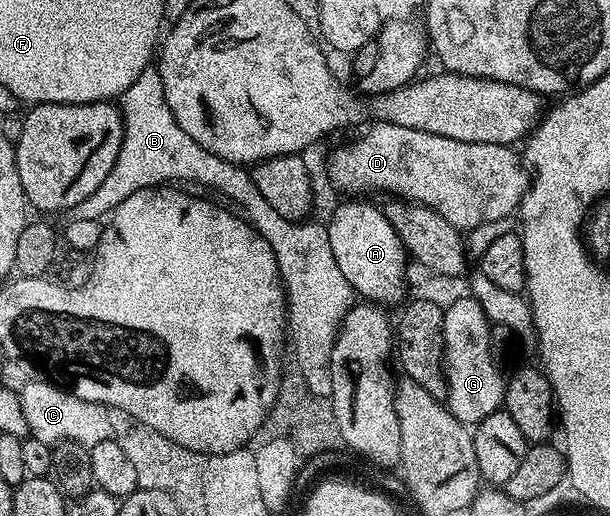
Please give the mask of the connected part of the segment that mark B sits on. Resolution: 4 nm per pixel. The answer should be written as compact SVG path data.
M159 68L144 69L142 75L138 75L138 79L134 79L134 83L130 83L130 87L120 94L118 104L120 114L124 116L124 138L118 159L114 159L114 167L110 167L110 175L102 179L98 191L71 209L71 219L103 222L118 207L118 203L134 195L134 191L154 189L165 183L193 181L204 191L215 184L243 202L245 213L252 213L256 225L264 230L265 238L271 241L279 254L278 271L283 281L286 329L290 337L322 337L326 333L326 339L330 339L328 346L333 348L344 317L354 304L354 294L334 259L334 251L330 251L327 228L313 219L291 221L278 215L278 211L262 199L258 187L254 187L251 172L245 166L218 159L218 155L210 155L206 147L198 147L198 143L182 131L166 103Z

